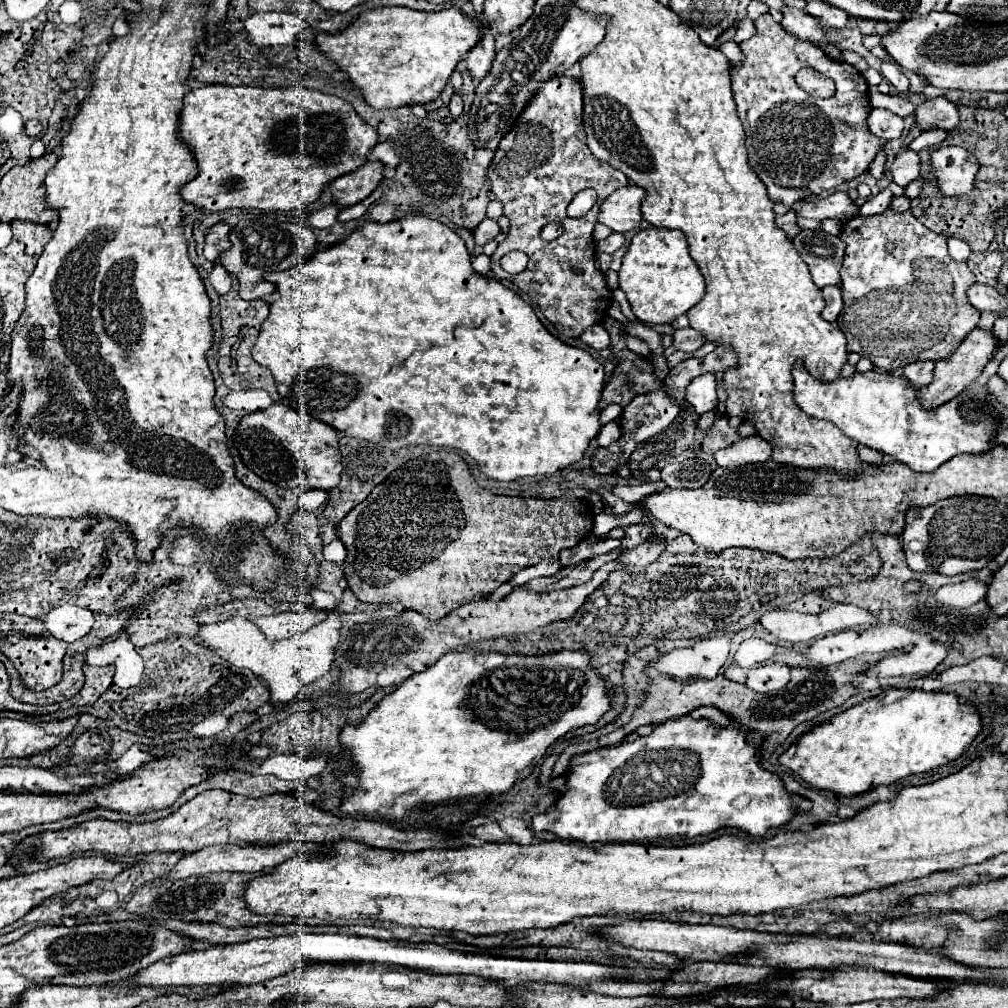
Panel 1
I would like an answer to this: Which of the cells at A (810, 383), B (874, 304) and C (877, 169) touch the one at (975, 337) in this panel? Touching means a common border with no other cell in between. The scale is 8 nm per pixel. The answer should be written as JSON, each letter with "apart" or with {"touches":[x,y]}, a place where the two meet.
{"A":{"touches":[940,404]},"B":{"touches":[957,347]},"C":"apart"}

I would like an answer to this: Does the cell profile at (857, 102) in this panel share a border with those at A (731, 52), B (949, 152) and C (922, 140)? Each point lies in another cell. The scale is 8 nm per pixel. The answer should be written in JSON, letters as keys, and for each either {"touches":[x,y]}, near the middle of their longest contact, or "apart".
{"A":{"touches":[743,54]},"B":"apart","C":"apart"}

